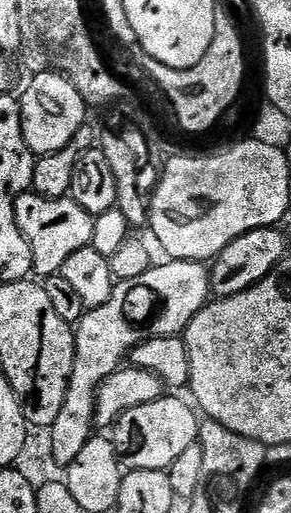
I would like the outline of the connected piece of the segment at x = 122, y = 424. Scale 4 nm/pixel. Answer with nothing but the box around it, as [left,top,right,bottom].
[111,395,198,471]

